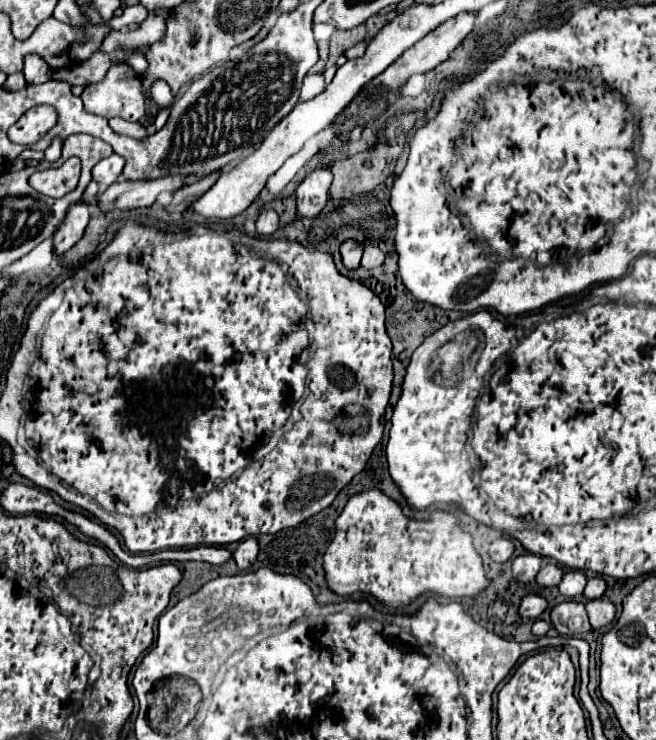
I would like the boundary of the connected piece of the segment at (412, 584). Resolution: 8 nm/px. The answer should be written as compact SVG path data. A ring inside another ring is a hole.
M371 489L353 495L343 513L337 519L337 533L325 553L325 577L327 585L341 597L353 593L369 593L375 599L397 607L407 605L419 595L445 595L445 597L473 597L487 587L483 561L473 549L471 535L459 529L457 519L443 511L433 511L429 521L411 521L401 513L401 507L383 495L379 489Z

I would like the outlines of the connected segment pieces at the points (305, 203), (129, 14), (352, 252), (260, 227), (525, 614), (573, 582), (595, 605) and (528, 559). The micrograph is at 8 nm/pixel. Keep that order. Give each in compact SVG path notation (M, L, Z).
M317 169L313 171L295 191L297 197L297 217L299 219L315 219L329 201L329 187L331 187L331 171Z
M141 4L127 7L120 17L112 17L109 26L114 30L122 30L133 23L140 24L148 16L149 12Z
M345 241L341 245L341 257L343 257L343 265L349 271L359 269L359 263L361 263L361 257L363 257L363 245L357 243L357 241Z
M265 207L265 209L261 211L261 215L259 215L259 219L257 219L255 225L257 225L257 233L259 233L261 237L269 237L269 235L273 235L273 233L279 229L277 213L275 213L273 209Z
M529 593L529 595L525 595L525 597L521 599L519 615L521 615L523 619L537 619L545 609L547 609L547 601L545 601L543 597L539 597L539 595Z
M567 571L559 583L559 591L565 597L579 597L583 595L587 577L581 571Z
M593 599L587 601L587 613L593 629L607 627L615 619L615 605L607 599Z
M525 553L525 555L519 555L513 559L513 577L517 581L523 581L523 583L533 581L539 569L541 569L541 557L539 555Z

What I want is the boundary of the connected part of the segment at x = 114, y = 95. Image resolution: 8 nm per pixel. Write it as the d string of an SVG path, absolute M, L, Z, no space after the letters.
M125 63L113 65L101 83L85 87L81 99L87 113L105 119L123 115L125 121L141 121L145 115L139 73Z

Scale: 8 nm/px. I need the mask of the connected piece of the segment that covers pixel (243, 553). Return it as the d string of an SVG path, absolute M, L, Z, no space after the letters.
M249 537L249 539L241 541L241 545L233 553L239 569L243 569L243 571L247 571L255 563L257 555L259 555L259 541L255 537Z

